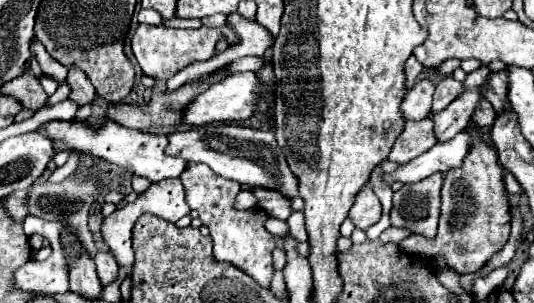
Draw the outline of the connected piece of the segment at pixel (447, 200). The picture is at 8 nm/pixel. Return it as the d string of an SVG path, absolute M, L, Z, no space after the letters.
M474 132L474 144L468 156L458 168L444 174L442 184L442 214L438 236L428 240L424 236L412 234L408 240L400 242L400 250L410 256L434 258L444 256L454 272L460 274L479 273L486 260L496 254L510 236L510 204L504 188L504 170L498 164L496 148Z

